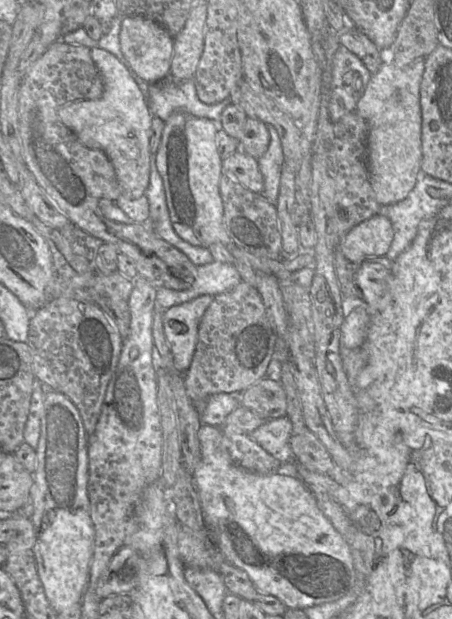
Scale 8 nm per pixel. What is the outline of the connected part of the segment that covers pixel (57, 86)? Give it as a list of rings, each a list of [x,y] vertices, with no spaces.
[[[61,39],[52,43],[32,64],[19,88],[19,133],[24,162],[38,185],[69,221],[130,257],[135,263],[138,277],[144,278],[155,288],[187,290],[196,277],[193,263],[157,235],[151,220],[116,223],[106,219],[99,211],[97,203],[100,199],[115,202],[122,194],[113,165],[103,151],[83,145],[57,115],[58,109],[66,104],[96,100],[102,93],[102,77],[91,58],[90,48],[67,44]]]

